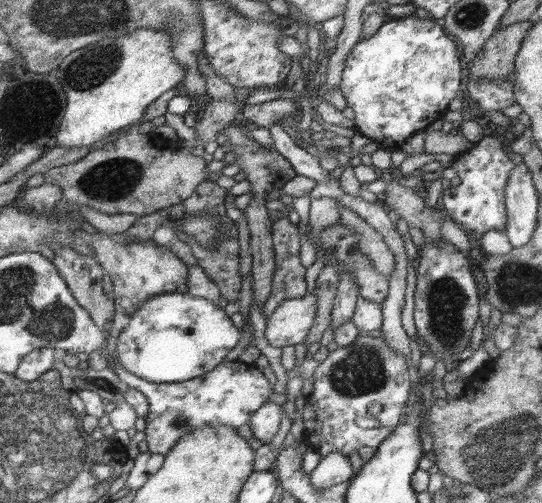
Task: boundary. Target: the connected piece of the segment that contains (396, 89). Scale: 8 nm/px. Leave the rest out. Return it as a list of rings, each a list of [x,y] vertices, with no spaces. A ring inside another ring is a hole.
[[[406,16],[406,19],[394,19],[394,21],[388,21],[388,23],[385,22],[372,38],[362,39],[354,45],[353,51],[348,55],[339,88],[347,101],[347,105],[352,107],[354,111],[354,126],[358,134],[370,138],[373,142],[379,144],[379,147],[400,147],[400,143],[404,143],[404,139],[408,139],[414,133],[418,134],[416,129],[424,130],[424,127],[428,125],[428,121],[432,123],[436,119],[442,119],[442,115],[445,115],[444,111],[448,109],[450,101],[458,95],[460,83],[462,83],[462,61],[460,61],[462,53],[458,51],[458,43],[456,39],[446,35],[442,25],[434,23],[434,19],[418,19],[418,17]]]

